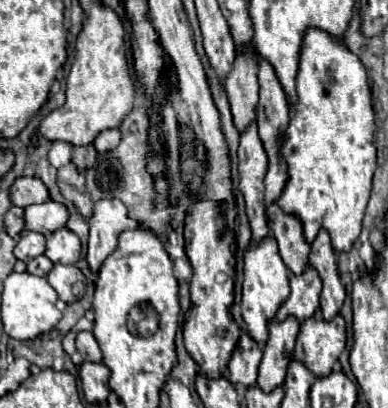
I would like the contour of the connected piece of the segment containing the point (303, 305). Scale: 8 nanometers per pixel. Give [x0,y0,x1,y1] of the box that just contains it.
[275,265,321,321]

